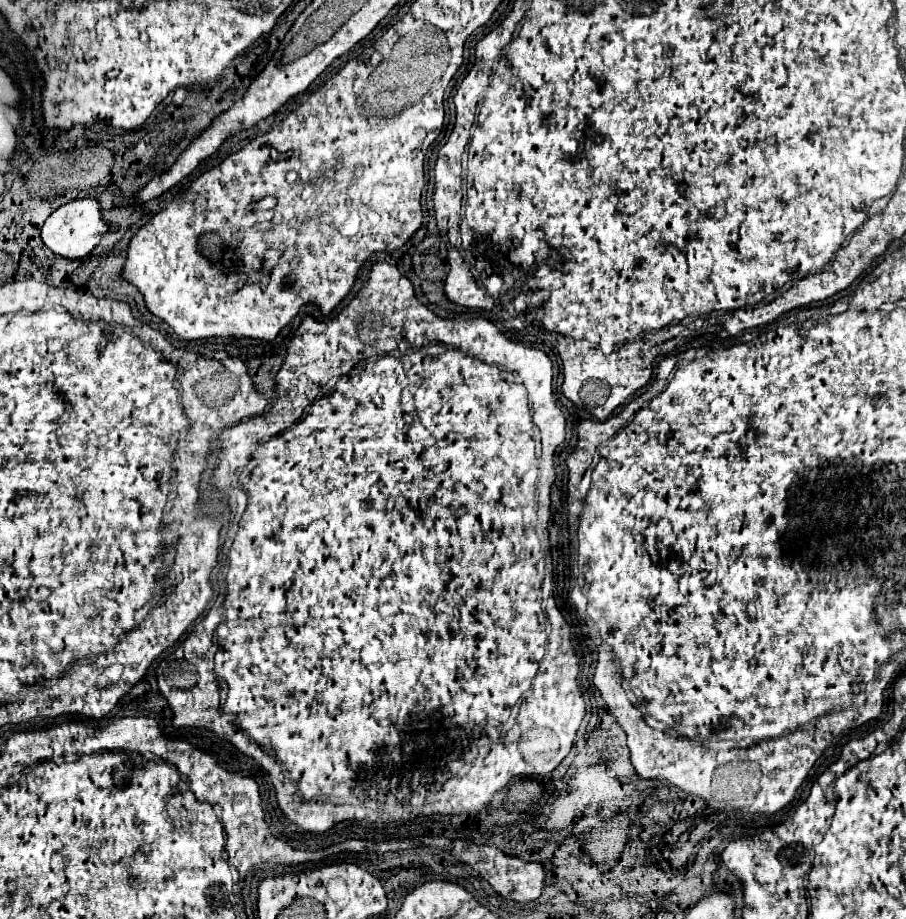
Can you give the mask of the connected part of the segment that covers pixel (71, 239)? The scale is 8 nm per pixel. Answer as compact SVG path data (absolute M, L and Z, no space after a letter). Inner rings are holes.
M74 199L62 207L58 207L42 227L44 245L64 259L82 259L86 257L108 231L108 223L102 219L102 211L96 199Z

